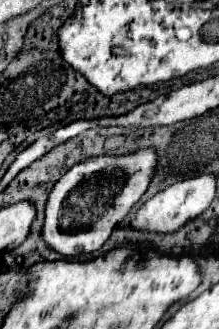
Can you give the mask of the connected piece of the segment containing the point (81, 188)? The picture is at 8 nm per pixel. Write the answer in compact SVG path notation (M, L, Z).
M139 150L139 154L129 156L103 156L89 158L81 166L73 166L59 178L51 188L45 222L41 226L43 242L65 258L77 258L81 254L91 254L99 250L111 236L113 228L131 212L133 204L145 194L157 158L151 150Z

